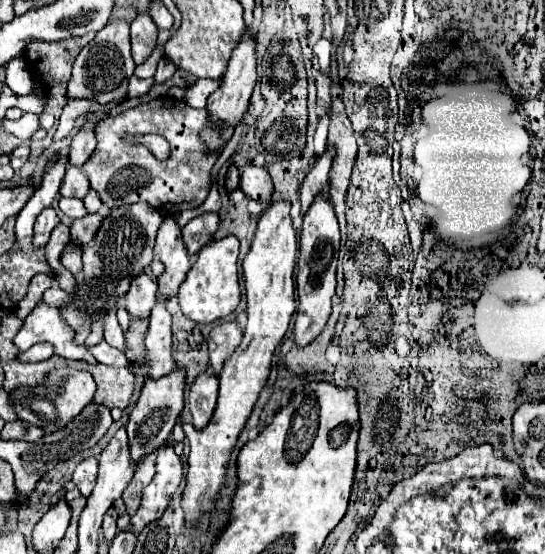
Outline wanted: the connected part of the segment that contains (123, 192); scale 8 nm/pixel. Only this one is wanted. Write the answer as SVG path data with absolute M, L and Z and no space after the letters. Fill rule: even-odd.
M159 97L149 103L141 103L115 117L103 119L97 125L97 147L81 167L81 171L89 177L91 187L99 193L101 201L107 207L115 207L115 203L145 201L165 215L177 215L181 211L197 209L209 195L211 169L223 151L209 151L209 147L203 145L203 129L211 129L207 109L193 109L185 101L177 101L171 97ZM147 133L161 135L169 141L169 159L159 161L145 145L127 141L129 135L137 137Z

